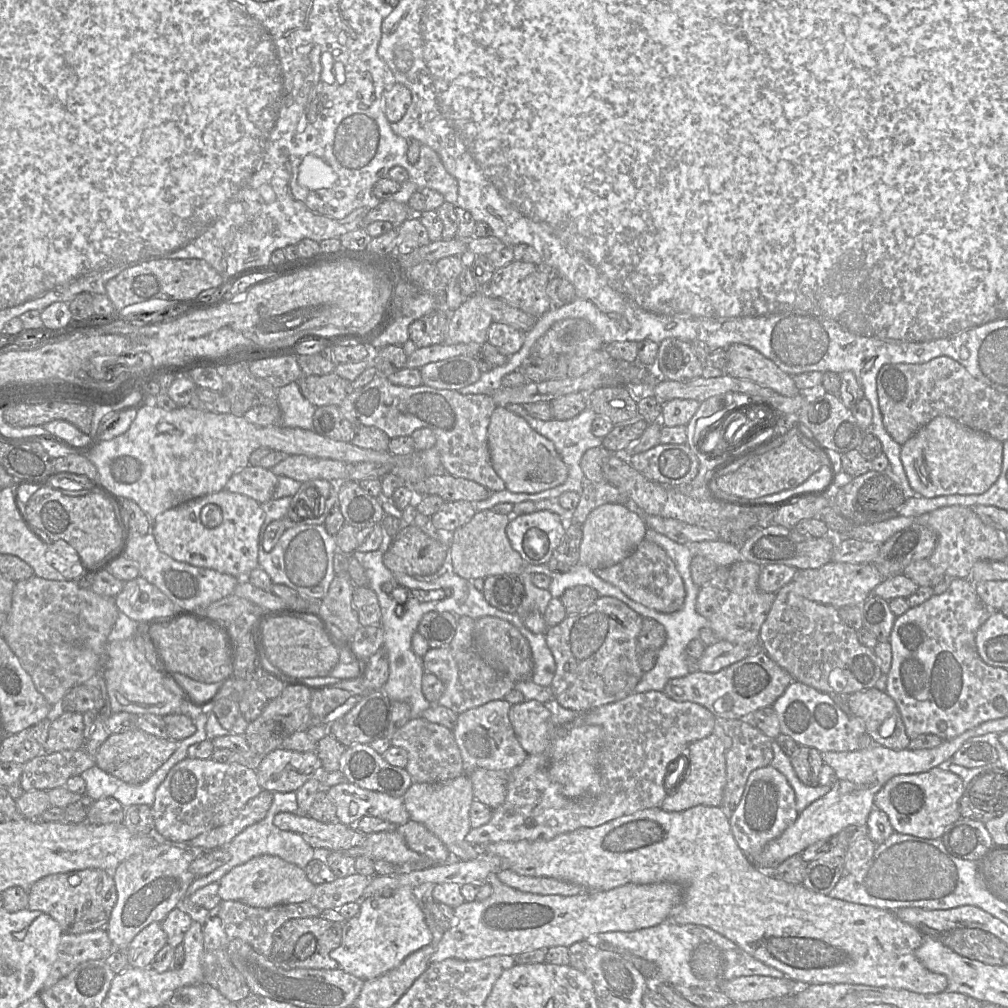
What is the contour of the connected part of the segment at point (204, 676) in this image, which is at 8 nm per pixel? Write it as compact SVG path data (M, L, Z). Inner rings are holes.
M183 617L153 624L145 629L145 635L156 646L169 673L178 672L205 683L223 682L230 673L229 657L232 647L223 634L212 626L192 617Z

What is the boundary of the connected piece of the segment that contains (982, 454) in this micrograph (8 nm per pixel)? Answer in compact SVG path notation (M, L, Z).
M937 416L902 445L901 460L908 480L918 495L932 498L952 494L982 494L1001 473L1003 442L951 417Z

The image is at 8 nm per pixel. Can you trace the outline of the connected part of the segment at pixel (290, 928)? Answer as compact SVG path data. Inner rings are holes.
M321 916L290 919L274 932L270 959L284 969L336 969L339 964L331 958L330 952L340 946L343 931L343 922Z

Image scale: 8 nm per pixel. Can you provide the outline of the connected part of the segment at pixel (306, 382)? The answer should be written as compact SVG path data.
M335 372L317 376L302 376L298 380L302 395L315 407L340 406L352 391L351 383Z

